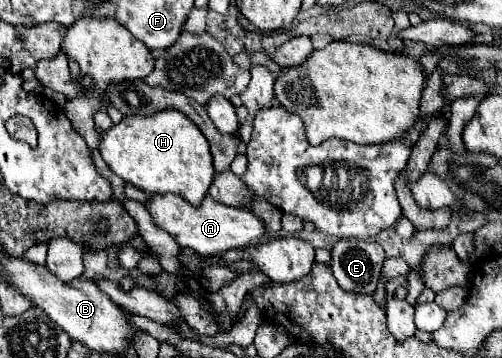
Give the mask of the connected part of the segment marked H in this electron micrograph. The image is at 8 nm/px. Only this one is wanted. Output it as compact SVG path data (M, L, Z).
M159 110L147 118L125 116L101 138L99 150L109 168L127 184L149 194L177 194L193 206L201 204L215 176L205 136L177 110Z

